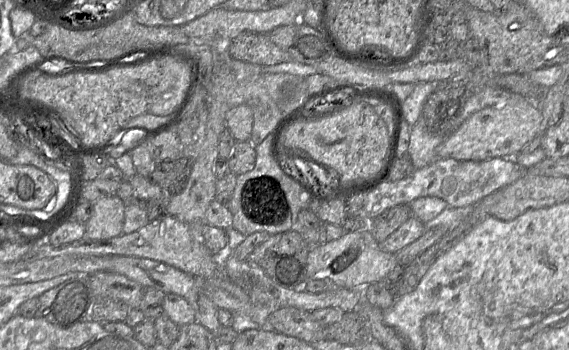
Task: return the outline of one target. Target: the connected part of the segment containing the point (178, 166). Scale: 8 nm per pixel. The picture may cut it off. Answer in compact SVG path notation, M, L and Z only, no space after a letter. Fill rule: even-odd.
M187 157L164 160L156 164L155 170L149 178L161 188L163 196L172 199L186 188L193 168L193 161Z

